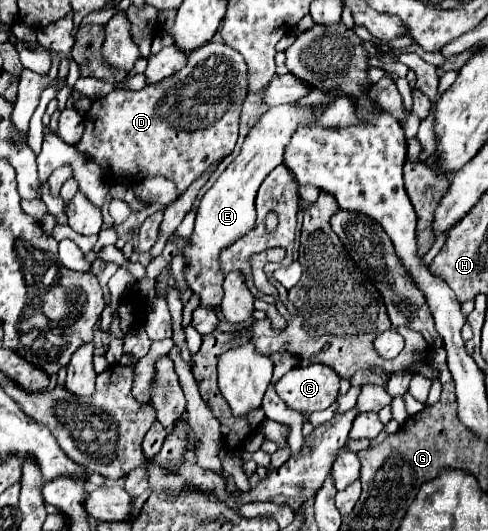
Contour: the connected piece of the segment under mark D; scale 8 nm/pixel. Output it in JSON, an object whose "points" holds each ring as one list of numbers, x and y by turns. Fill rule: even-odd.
{"points":[[206,43,198,49,194,49,190,55,188,55,188,65,180,71,176,71,172,77,166,77,162,79,160,83,154,83,154,85,146,85,142,91,130,91,130,89,114,89,112,93,108,93,106,97,100,97,92,103,90,111,84,115,84,135,82,139,74,145,76,153,84,155,86,159,94,161,102,171,104,175,112,181,112,183,120,183,120,185,134,185,142,179,152,179,152,177,166,177,168,181,172,181,178,189,178,193,182,195,210,165,218,165,224,157,228,157,236,145,236,139,238,139,238,119,240,119,240,111,242,111,242,103,246,99,246,63,242,59,242,55,238,51,234,51,232,47,224,45,224,43]]}

